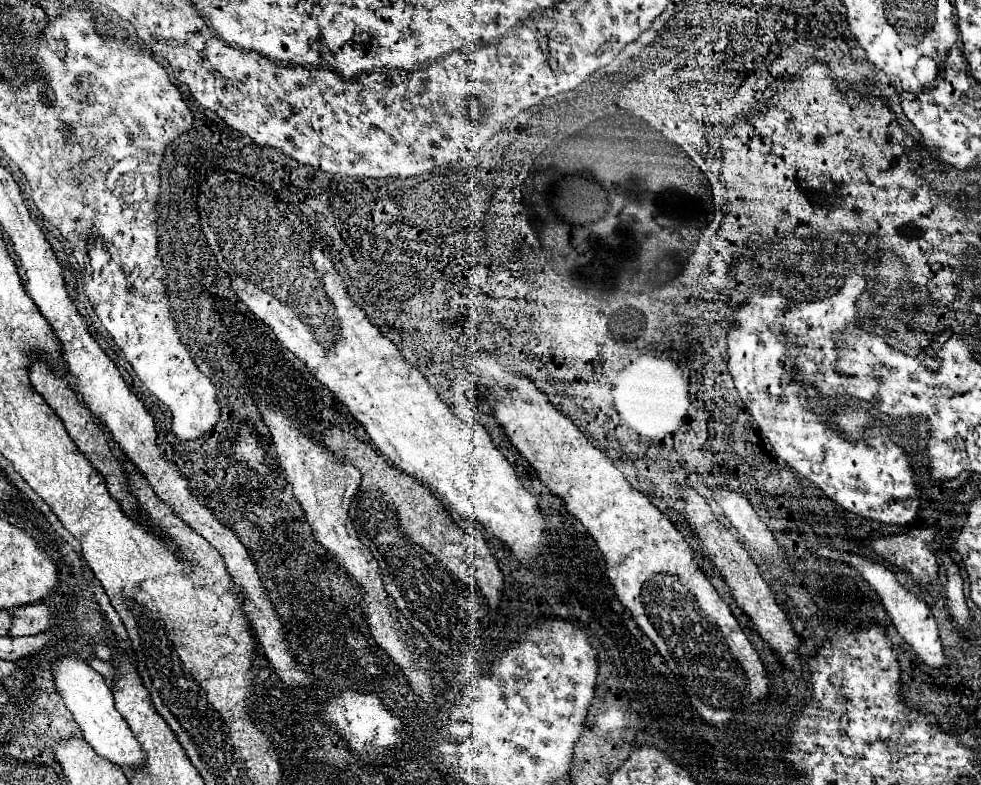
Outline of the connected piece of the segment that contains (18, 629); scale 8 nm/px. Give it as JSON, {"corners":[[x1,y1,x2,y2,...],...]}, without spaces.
{"corners":[[30,603,12,611,12,625,8,629,8,635,38,635,46,631,46,627,50,627,50,611,46,609,46,605]]}

